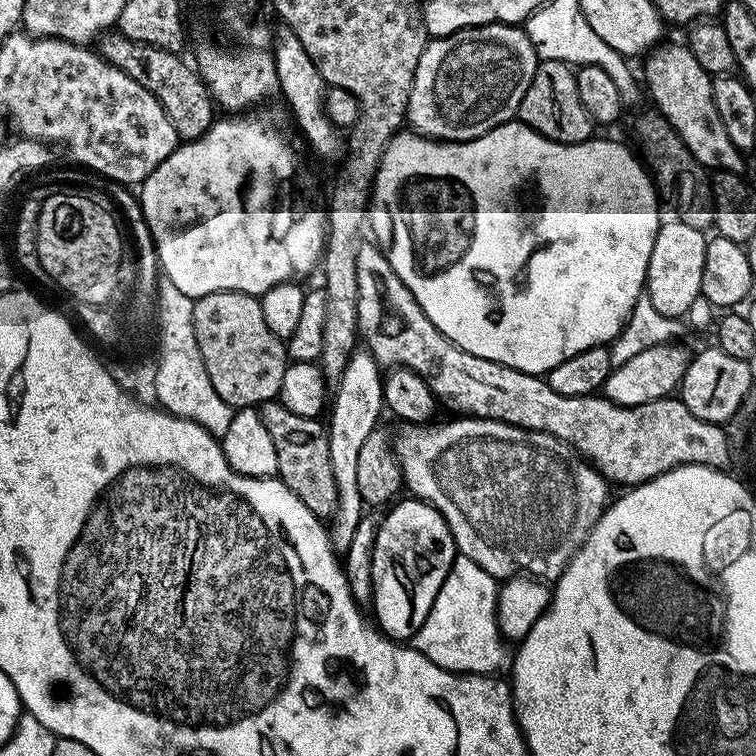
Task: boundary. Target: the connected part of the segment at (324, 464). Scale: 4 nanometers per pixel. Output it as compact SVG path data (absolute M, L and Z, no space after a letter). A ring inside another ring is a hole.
M279 399L267 400L259 405L258 411L274 442L278 479L300 499L306 510L321 518L332 517L338 506L338 482L334 482L334 469L330 466L327 427L317 417L286 410Z

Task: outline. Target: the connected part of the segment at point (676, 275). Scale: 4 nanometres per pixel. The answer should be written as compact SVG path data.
M680 220L663 221L656 235L654 247L650 254L650 262L647 264L647 278L645 289L650 294L652 306L664 317L681 319L685 317L695 298L700 296L702 284L702 269L705 265L707 235L696 227Z

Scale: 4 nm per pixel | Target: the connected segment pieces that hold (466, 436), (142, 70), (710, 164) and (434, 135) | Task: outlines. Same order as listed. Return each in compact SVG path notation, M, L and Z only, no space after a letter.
M452 418L438 428L433 426L421 426L419 424L404 424L401 432L394 436L394 447L396 456L400 460L400 471L404 474L404 484L413 497L417 500L425 500L432 504L442 514L442 518L448 523L450 534L456 543L457 553L482 566L486 574L497 578L509 578L521 574L529 577L539 578L544 582L555 582L564 573L564 568L574 558L574 554L586 542L586 538L592 533L592 527L600 521L600 516L610 503L608 496L609 481L605 480L602 473L592 467L575 448L562 442L554 434L545 432L529 432L526 428L510 426L506 422L497 420L478 420L475 418Z
M119 30L101 35L99 44L99 55L130 78L134 78L134 82L146 86L146 90L150 90L150 94L154 94L154 98L162 102L162 110L166 110L170 122L174 122L174 130L181 141L198 140L212 129L214 123L212 93L208 91L208 85L200 77L199 71L189 61L188 65L186 61L179 60L181 57L177 53L167 52L142 42L134 42L123 36Z
M664 42L647 53L644 62L644 80L656 103L653 104L655 111L664 115L682 142L686 142L697 165L704 167L705 164L711 170L743 173L745 153L739 152L734 142L730 142L730 134L726 134L726 126L722 126L722 118L718 118L718 106L714 106L712 97L712 77L698 66L698 58L694 58L683 43Z
M480 24L477 28L463 28L449 36L437 36L429 39L427 46L422 50L422 58L418 58L418 70L414 74L414 82L408 99L407 123L420 135L441 142L459 142L478 138L482 134L494 130L499 124L507 124L509 120L516 116L518 106L522 102L522 94L526 94L526 90L530 90L530 82L536 73L537 63L538 57L527 31L514 24Z

